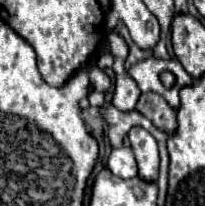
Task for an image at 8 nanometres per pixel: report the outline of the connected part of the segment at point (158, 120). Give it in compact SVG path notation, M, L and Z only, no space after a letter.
M143 92L137 100L135 110L139 110L143 116L147 116L153 122L153 126L163 130L165 134L173 134L177 130L175 110L155 92Z

